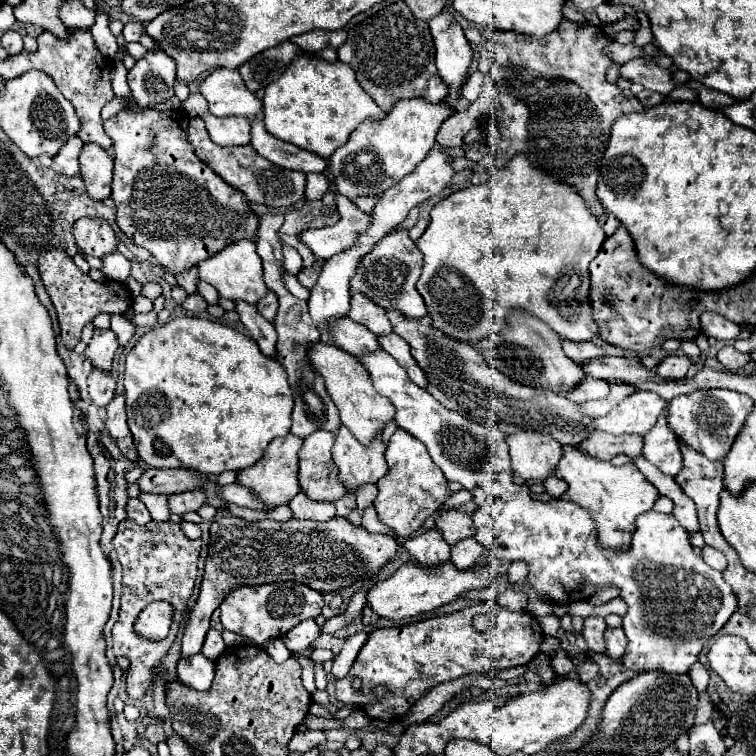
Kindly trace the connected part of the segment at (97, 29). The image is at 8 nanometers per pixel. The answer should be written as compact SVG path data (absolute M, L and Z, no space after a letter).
M98 14L96 16L96 24L92 26L92 36L96 40L96 46L100 48L100 52L104 52L104 56L108 56L108 60L116 60L118 54L118 44L114 34L108 28L108 16L106 14Z

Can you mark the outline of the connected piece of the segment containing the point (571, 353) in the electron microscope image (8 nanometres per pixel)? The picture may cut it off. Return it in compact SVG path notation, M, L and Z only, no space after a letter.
M562 340L562 348L566 352L566 356L574 362L588 362L588 360L594 360L594 358L600 358L604 352L602 348L594 346L592 342L570 342L570 340Z

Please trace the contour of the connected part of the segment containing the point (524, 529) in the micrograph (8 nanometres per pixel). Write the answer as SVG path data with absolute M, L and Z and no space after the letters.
M376 350L360 356L360 364L368 370L376 392L392 400L396 408L396 416L394 416L396 424L404 428L408 434L412 434L414 438L418 438L420 442L424 442L430 458L444 472L446 480L460 482L464 488L468 488L474 494L474 502L478 504L478 510L472 514L474 526L476 526L474 538L480 544L490 548L500 560L526 562L530 568L528 582L536 592L550 598L552 602L562 602L564 592L576 592L584 584L592 584L594 590L614 584L622 590L620 598L628 604L628 614L624 616L624 624L622 624L628 636L628 648L622 658L626 668L636 672L646 672L652 668L660 668L662 672L672 672L672 674L688 672L690 666L698 660L698 654L704 648L704 644L714 634L718 634L718 630L736 612L738 608L736 594L724 582L722 574L710 568L694 552L692 544L688 542L688 532L678 524L678 520L672 514L660 514L654 510L640 514L636 520L632 548L628 552L604 550L600 548L596 538L596 524L586 510L566 500L550 500L550 502L532 500L528 486L514 484L514 480L510 478L512 468L510 468L506 436L500 430L470 422L458 412L446 410L434 396L430 396L420 386L412 384L404 368L400 368L400 364L392 360L392 356L384 350Z

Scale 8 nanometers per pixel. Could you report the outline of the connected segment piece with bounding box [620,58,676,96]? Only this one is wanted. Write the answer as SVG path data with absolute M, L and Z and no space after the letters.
M644 58L630 60L630 62L622 64L620 70L622 70L624 78L628 78L632 82L638 82L644 88L654 90L654 92L658 92L662 96L670 94L676 88L670 70L664 70L664 68L656 66L654 62L646 62Z

